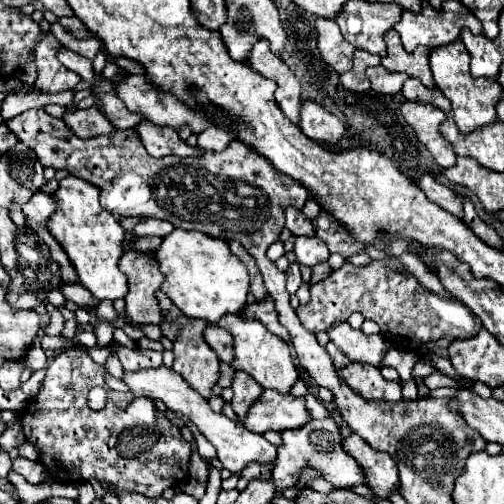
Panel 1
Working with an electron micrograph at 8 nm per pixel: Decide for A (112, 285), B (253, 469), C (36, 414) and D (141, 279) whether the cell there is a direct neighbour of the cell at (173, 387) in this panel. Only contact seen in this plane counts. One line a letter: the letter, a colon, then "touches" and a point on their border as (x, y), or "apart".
A: apart
B: touches (259, 462)
C: touches (140, 396)
D: apart

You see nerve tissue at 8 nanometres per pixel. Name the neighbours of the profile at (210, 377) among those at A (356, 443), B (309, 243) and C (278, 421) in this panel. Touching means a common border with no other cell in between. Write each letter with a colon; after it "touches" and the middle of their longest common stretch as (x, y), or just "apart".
A: apart
B: apart
C: apart

